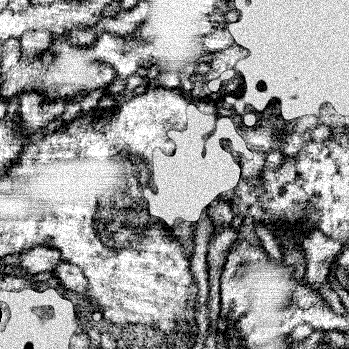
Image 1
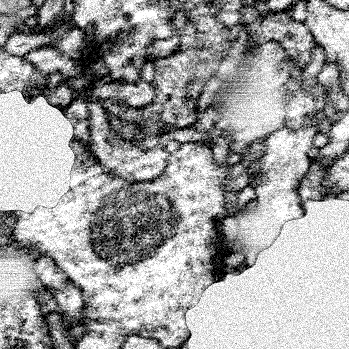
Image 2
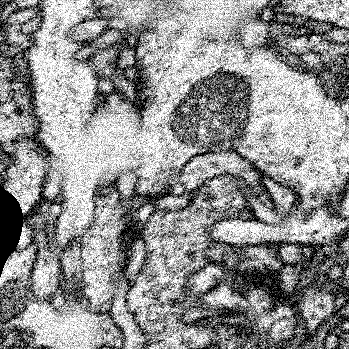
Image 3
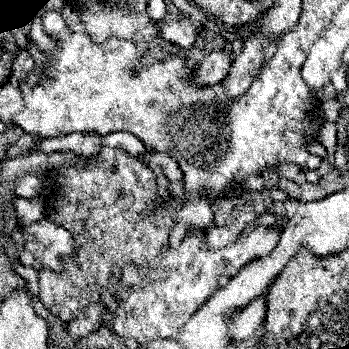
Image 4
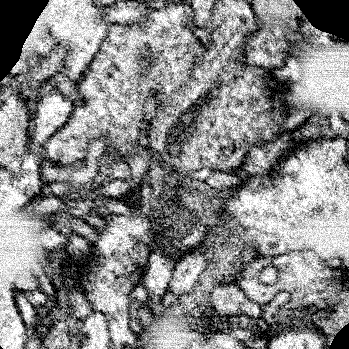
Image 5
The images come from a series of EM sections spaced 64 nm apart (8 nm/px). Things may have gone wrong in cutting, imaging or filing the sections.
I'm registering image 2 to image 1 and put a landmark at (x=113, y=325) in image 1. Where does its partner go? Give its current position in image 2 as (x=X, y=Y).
(x=10, y=242)

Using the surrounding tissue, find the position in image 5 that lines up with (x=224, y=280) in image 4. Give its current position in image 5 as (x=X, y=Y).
(x=80, y=106)

